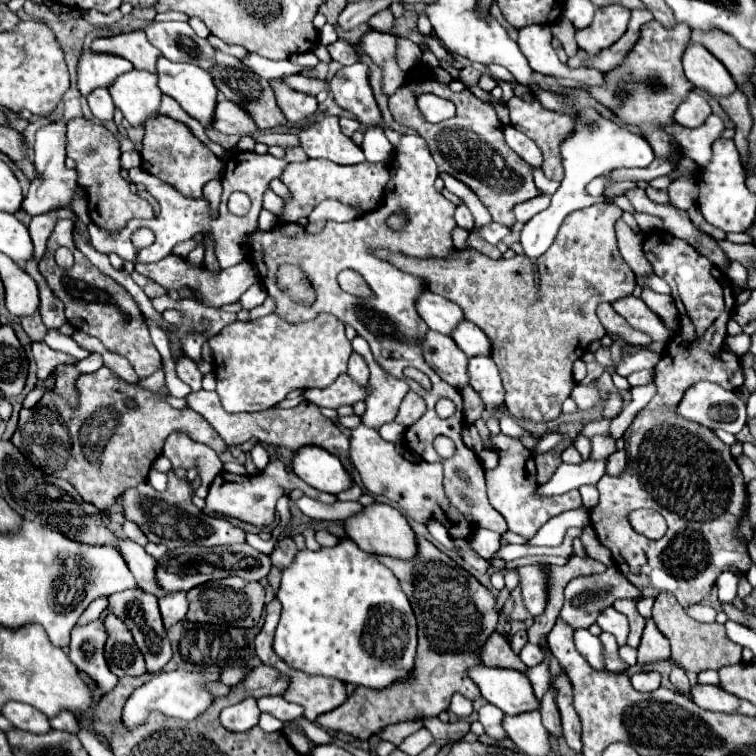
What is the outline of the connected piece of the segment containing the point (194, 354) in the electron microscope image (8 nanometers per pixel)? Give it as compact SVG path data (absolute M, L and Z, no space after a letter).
M192 332L190 336L182 338L180 342L182 342L182 348L184 348L184 354L186 354L188 358L198 362L202 359L202 344L204 344L206 340L208 340L208 338L206 338L206 334L200 334L200 332Z

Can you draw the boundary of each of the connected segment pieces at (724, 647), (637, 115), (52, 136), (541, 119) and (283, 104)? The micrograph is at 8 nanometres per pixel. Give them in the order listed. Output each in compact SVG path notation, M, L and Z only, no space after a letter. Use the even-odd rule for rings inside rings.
M660 592L656 596L654 608L652 608L652 618L654 618L656 626L660 628L660 632L670 640L672 658L676 658L676 662L680 662L686 672L700 674L702 670L720 670L724 666L732 666L742 660L742 646L734 644L726 636L722 624L716 624L716 622L702 624L702 622L688 618L684 614L684 608L678 604L676 596L672 596L670 592Z
M652 20L648 26L642 28L642 36L636 44L636 50L628 54L624 64L604 74L606 86L590 88L586 84L580 84L582 90L588 90L600 104L610 108L620 120L624 120L630 126L638 126L644 138L650 140L656 156L674 156L680 152L676 140L668 136L662 130L662 126L674 122L672 112L692 90L692 84L686 80L682 70L682 54L688 40L690 40L690 28L686 24L674 24L672 28L666 28L660 22ZM646 78L664 84L664 90L652 90L648 84L644 84Z
M58 118L52 120L48 126L42 126L36 132L36 144L34 144L34 166L40 174L40 178L32 180L30 190L22 202L22 210L30 216L44 214L48 210L59 208L70 209L70 200L74 194L76 184L76 170L68 170L64 166L64 154L66 154L66 120Z
M512 96L508 100L508 110L510 110L510 124L514 128L518 128L520 132L524 132L530 140L536 142L536 146L542 150L542 170L546 174L546 178L550 180L562 180L562 164L560 164L560 140L564 140L564 136L568 136L568 128L572 128L572 118L568 114L562 112L552 112L548 108L544 108L536 98L530 100L522 100Z
M270 80L270 84L276 94L278 108L282 110L288 122L300 122L302 118L308 118L316 112L318 102L314 96L290 88L288 84L284 84L284 80Z

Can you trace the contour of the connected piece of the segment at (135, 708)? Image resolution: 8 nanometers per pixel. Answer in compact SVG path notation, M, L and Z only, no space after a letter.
M188 670L158 672L158 674L152 676L152 680L148 684L138 688L130 696L130 700L126 702L126 706L124 706L124 724L126 726L140 724L142 720L146 720L146 716L152 710L158 710L166 716L180 718L180 720L194 720L200 714L204 714L214 702L214 696L206 690L206 684L218 682L218 680L220 680L220 672L188 672Z

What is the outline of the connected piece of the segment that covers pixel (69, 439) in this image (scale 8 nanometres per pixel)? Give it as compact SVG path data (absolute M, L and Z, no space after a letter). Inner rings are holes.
M104 366L94 374L79 376L76 390L80 398L78 408L72 408L60 394L56 394L54 384L34 408L22 408L12 442L16 442L28 458L36 458L36 464L42 464L42 468L56 470L56 476L68 480L80 496L90 500L98 510L108 510L124 488L146 480L154 460L162 454L166 436L172 432L184 432L194 442L206 444L216 454L222 454L218 452L218 446L222 446L224 440L216 436L216 430L198 412L172 408L166 402L166 386L156 392L146 390L138 384L128 384ZM126 400L134 400L136 406L126 406Z

